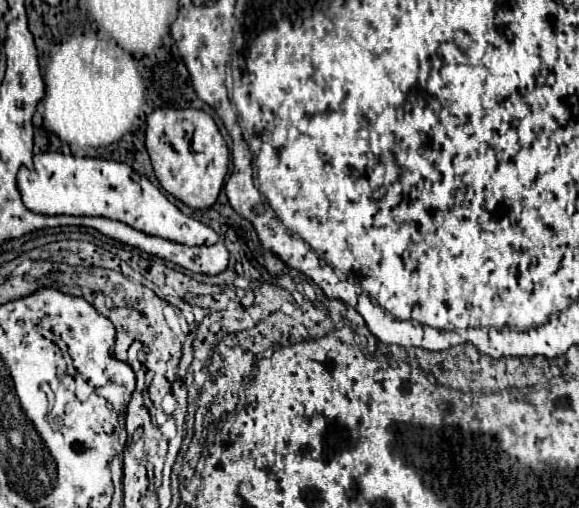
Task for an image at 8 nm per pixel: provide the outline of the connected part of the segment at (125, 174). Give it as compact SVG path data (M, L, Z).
M41 153L33 157L33 169L19 169L17 187L25 207L35 213L109 217L145 235L155 235L181 245L213 245L219 241L219 235L211 227L181 213L145 175L135 173L127 163Z

